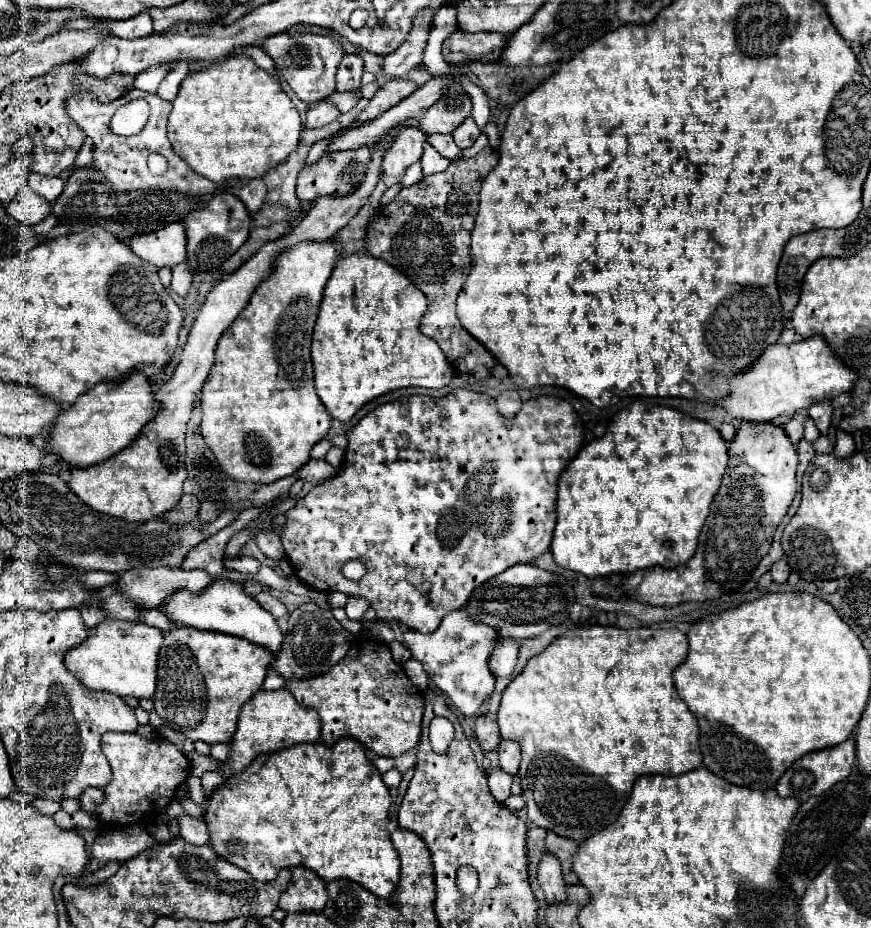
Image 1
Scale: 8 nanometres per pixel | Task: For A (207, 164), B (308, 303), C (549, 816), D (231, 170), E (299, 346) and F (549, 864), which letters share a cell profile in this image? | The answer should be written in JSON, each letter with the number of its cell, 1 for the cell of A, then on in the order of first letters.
{"A":1,"B":2,"C":3,"D":1,"E":2,"F":4}

